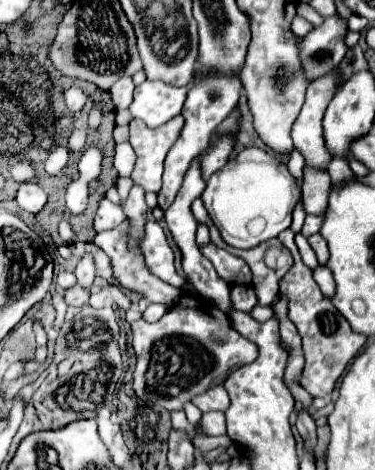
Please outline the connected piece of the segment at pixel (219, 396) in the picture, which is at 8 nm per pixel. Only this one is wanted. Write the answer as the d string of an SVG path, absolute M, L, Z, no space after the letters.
M214 386L208 392L192 398L192 404L196 404L202 412L212 412L212 410L226 412L228 404L230 404L230 398L228 398L228 394L224 392L222 386Z

